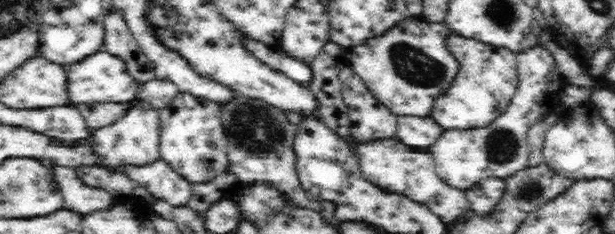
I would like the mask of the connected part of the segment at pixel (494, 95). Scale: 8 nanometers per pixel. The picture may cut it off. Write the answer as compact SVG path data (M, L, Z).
M449 34L449 49L461 61L461 76L445 90L445 96L437 100L431 116L445 130L485 128L501 116L517 92L517 53L508 48L497 48L475 39Z

